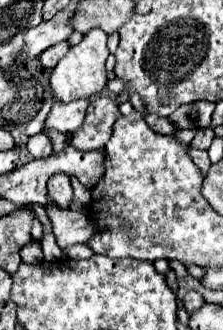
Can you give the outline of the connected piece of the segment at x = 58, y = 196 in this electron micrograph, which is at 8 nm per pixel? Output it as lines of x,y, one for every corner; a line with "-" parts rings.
54,174
48,180
48,196
52,196
52,202
58,208
62,208
62,210
70,208
70,202
72,202
72,196
74,196
70,178
66,174

